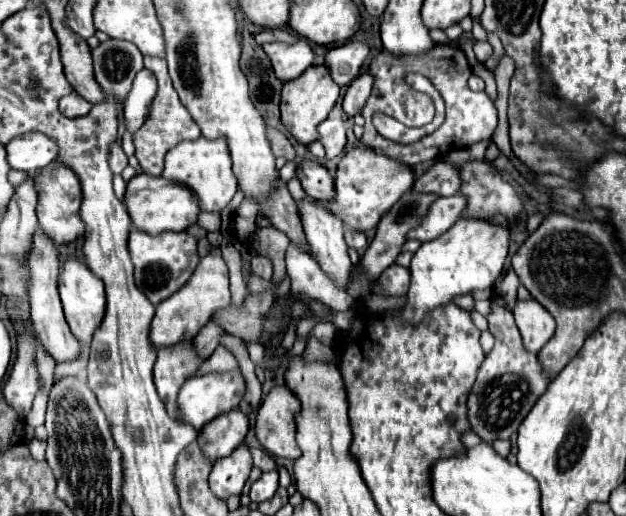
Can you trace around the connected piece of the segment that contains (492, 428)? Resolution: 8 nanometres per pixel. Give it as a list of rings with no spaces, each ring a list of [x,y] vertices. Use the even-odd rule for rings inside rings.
[[[492,303],[492,313],[488,315],[488,323],[492,335],[496,337],[496,345],[480,365],[476,383],[468,395],[466,405],[472,431],[482,441],[492,443],[496,439],[510,439],[512,433],[518,431],[518,425],[530,413],[538,397],[546,391],[548,381],[544,381],[544,373],[540,373],[538,357],[534,353],[524,351],[520,331],[510,311]]]

